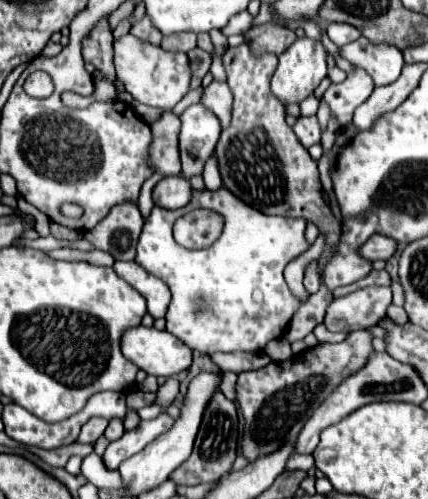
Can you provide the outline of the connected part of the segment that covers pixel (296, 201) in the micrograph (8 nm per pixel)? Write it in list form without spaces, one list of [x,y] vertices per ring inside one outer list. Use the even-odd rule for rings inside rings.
[[[241,44],[227,48],[223,54],[223,66],[227,72],[227,84],[233,92],[233,118],[229,128],[221,132],[215,148],[223,186],[229,188],[229,192],[233,192],[233,196],[237,196],[241,202],[257,208],[263,214],[303,218],[305,222],[313,222],[325,236],[325,248],[317,260],[321,288],[315,296],[309,296],[309,300],[293,316],[293,322],[285,328],[285,338],[289,342],[303,340],[317,324],[323,322],[327,306],[333,302],[333,292],[323,284],[323,272],[325,262],[329,262],[337,250],[341,224],[331,216],[331,210],[323,198],[317,162],[309,156],[291,126],[285,122],[285,106],[281,100],[271,94],[269,82],[277,68],[277,56],[271,52],[255,54],[249,44]]]

